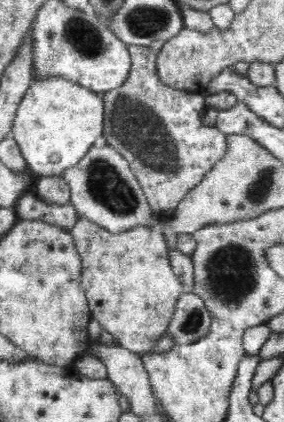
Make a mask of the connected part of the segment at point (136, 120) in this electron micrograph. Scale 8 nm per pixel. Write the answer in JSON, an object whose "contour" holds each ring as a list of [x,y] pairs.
{"contour":[[[127,45],[131,68],[126,81],[117,88],[103,92],[103,137],[106,144],[118,151],[130,165],[154,213],[175,212],[182,199],[221,161],[226,154],[227,136],[215,124],[202,122],[208,107],[204,93],[192,93],[166,85],[157,74],[157,54],[147,46]]]}

